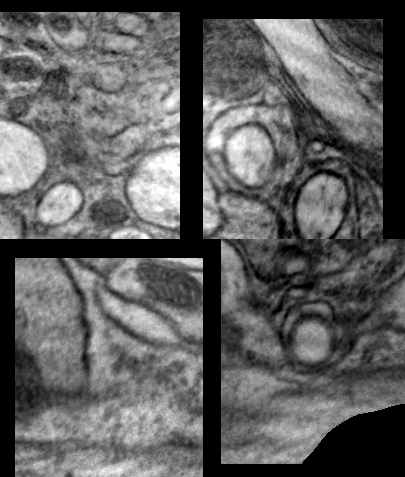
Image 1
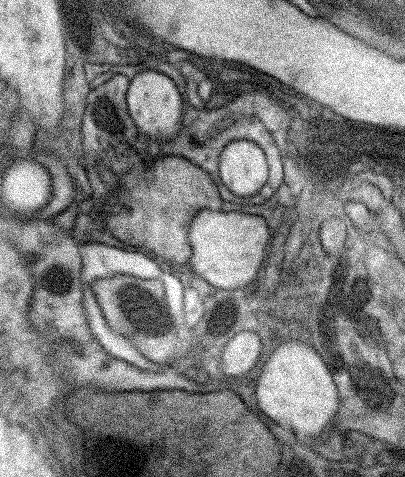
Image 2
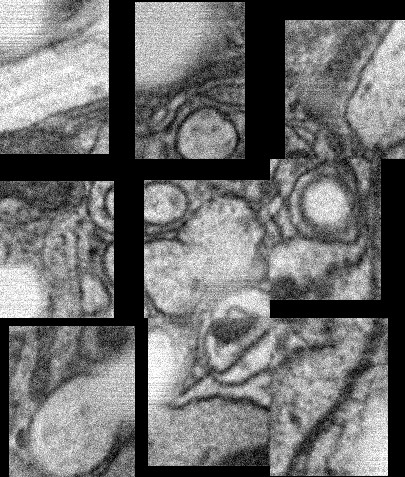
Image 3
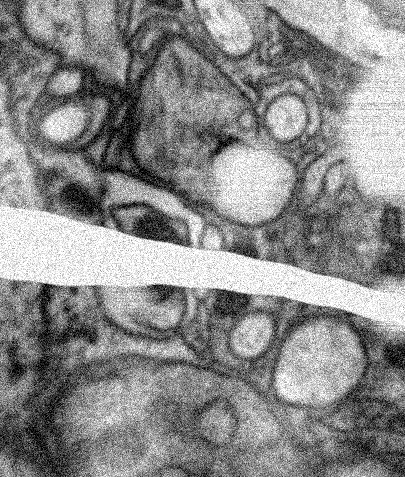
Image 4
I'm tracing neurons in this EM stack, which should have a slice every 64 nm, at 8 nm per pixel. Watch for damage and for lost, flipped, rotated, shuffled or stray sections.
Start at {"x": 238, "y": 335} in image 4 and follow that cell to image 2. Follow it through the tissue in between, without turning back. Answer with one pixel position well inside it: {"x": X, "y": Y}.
{"x": 240, "y": 354}

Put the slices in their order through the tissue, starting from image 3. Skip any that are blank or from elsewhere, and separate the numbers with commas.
3, 1, 2, 4

